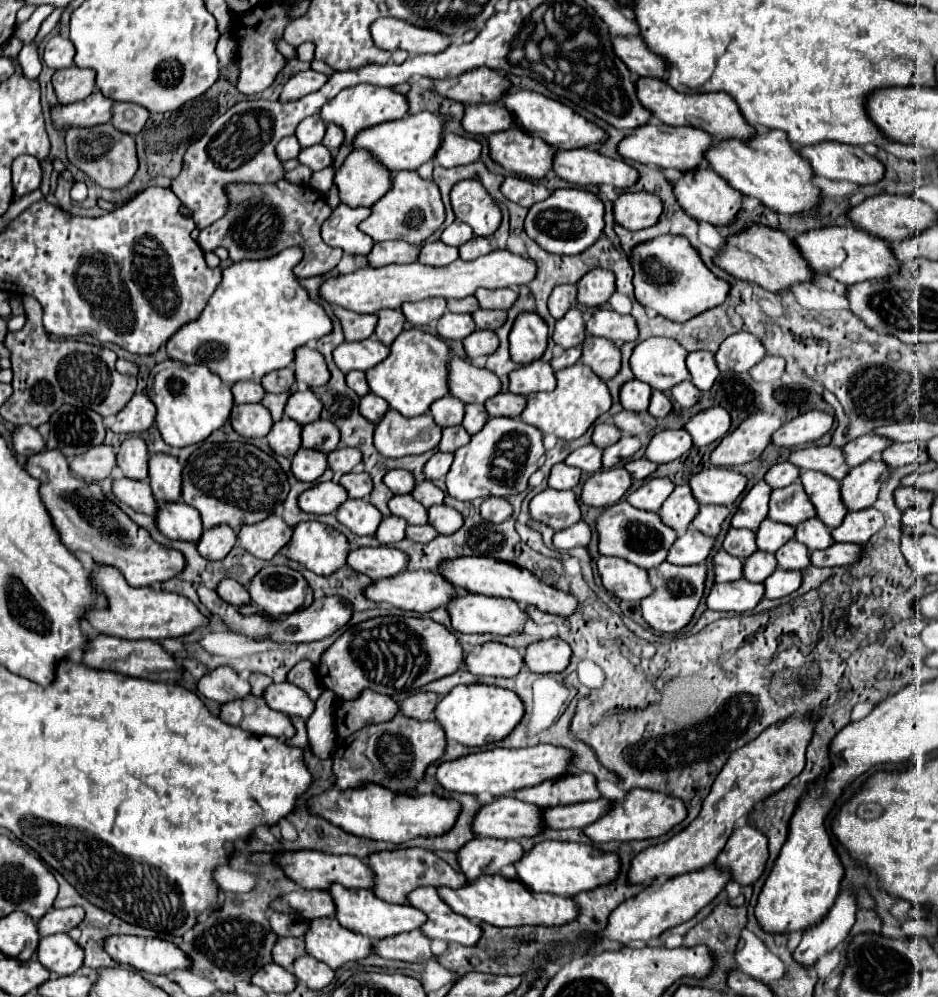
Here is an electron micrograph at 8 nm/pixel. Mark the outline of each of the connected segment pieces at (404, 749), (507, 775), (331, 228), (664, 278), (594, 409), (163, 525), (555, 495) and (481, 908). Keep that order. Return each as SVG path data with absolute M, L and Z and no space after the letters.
M398 713L390 721L376 723L376 725L366 725L366 727L358 729L354 733L354 739L344 749L344 753L336 755L334 761L332 761L332 773L336 777L336 787L338 789L352 789L360 783L372 781L372 783L384 785L392 791L408 791L422 779L426 767L444 755L444 745L446 745L444 731L432 719L430 721L416 721L412 717L404 717L404 715Z
M536 745L528 749L496 747L496 749L480 751L480 753L470 753L466 757L458 757L454 761L444 761L438 765L434 777L438 785L446 791L470 793L470 795L490 793L492 797L500 797L522 787L538 785L546 779L558 779L566 775L568 761L570 761L570 751L554 747L554 745Z
M340 203L322 225L324 243L340 247L348 255L368 255L368 249L372 249L372 237L358 229L360 221L368 217L368 213L370 209L366 207L352 209Z
M662 235L636 245L630 251L630 263L634 269L636 301L672 321L686 321L704 309L712 309L720 305L728 293L728 283L720 281L702 263L698 251L682 235Z
M576 363L572 367L560 369L556 375L556 389L548 393L532 393L526 397L526 407L520 413L520 419L528 425L534 425L542 433L554 433L558 439L578 439L588 431L588 427L610 409L612 399L608 393L606 383L594 375L592 369L588 369L582 363Z
M172 501L166 505L160 505L156 515L156 527L162 535L168 539L180 539L180 541L198 541L202 533L202 521L196 509L190 505L184 505L184 501Z
M548 487L540 491L536 497L532 497L528 511L534 521L540 521L552 527L554 531L566 529L580 521L580 507L572 489L558 491Z
M480 875L476 881L470 881L458 889L436 887L438 897L458 915L468 917L470 921L486 921L498 927L516 927L522 923L528 925L564 925L578 915L578 907L570 897L536 893L530 891L524 883L506 879L502 875Z

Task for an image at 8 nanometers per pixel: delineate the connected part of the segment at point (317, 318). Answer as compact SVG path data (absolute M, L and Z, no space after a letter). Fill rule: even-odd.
M286 249L268 261L240 261L222 269L222 281L212 293L208 305L200 313L198 319L182 325L166 343L166 351L170 359L182 363L208 365L226 385L234 385L236 381L250 379L260 381L266 373L288 367L294 359L294 349L316 341L322 335L332 331L332 321L324 313L322 305L312 301L308 293L298 285L292 269L300 261L300 249Z

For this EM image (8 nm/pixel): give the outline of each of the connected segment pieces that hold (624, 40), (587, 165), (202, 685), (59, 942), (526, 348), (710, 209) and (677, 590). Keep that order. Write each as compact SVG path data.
M620 35L612 37L614 53L626 63L626 67L634 75L642 77L664 77L664 61L656 53L652 53L646 43L636 35Z
M588 147L556 151L552 171L568 183L576 185L610 183L618 189L628 189L638 179L638 171L626 161L604 157Z
M216 667L198 681L198 691L218 703L228 703L250 693L248 681L240 679L230 667Z
M66 933L42 937L36 957L46 969L50 969L52 977L72 975L82 967L80 947Z
M524 311L516 317L510 331L510 353L516 363L532 363L546 349L548 327L538 313Z
M696 167L684 171L678 181L672 181L672 189L680 207L694 219L702 219L712 225L728 225L734 215L742 209L742 193L732 189L726 179L714 173L710 167Z
M668 561L662 565L648 569L648 581L652 585L652 593L640 601L644 621L660 633L678 633L684 625L690 623L702 593L704 593L704 579L706 579L706 565L690 565L678 567Z

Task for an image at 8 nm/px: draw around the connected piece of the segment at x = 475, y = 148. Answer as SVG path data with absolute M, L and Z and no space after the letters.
M446 133L442 137L442 143L436 151L434 161L442 167L458 167L458 165L468 165L472 161L478 161L480 157L480 143L470 139L470 137L462 137L462 135L454 135L454 133Z

